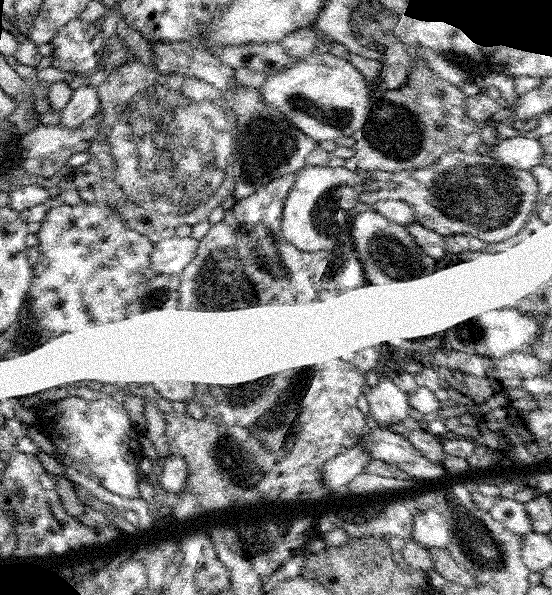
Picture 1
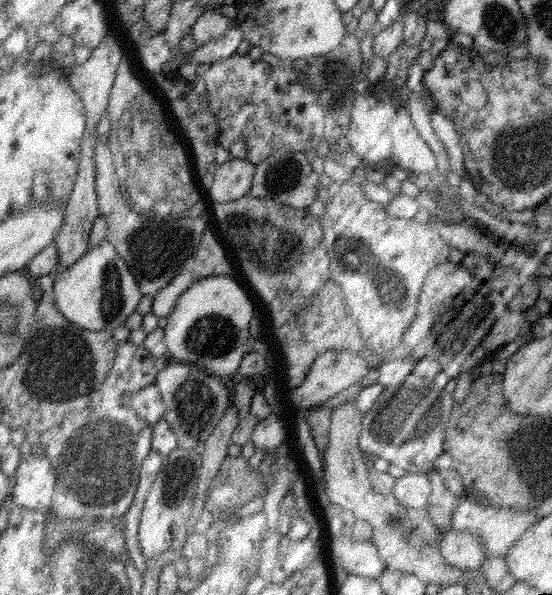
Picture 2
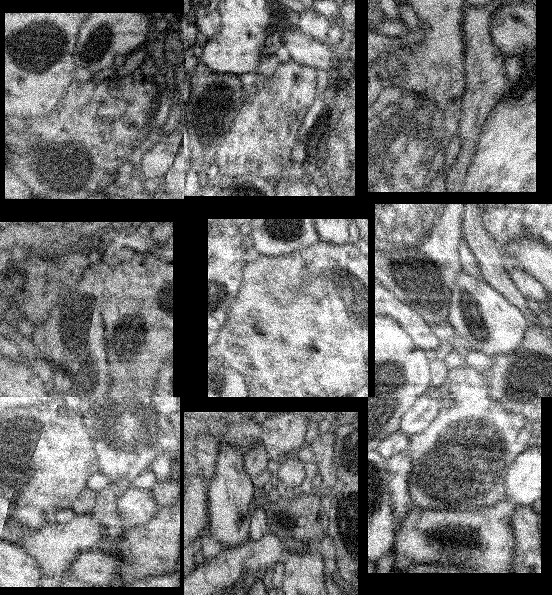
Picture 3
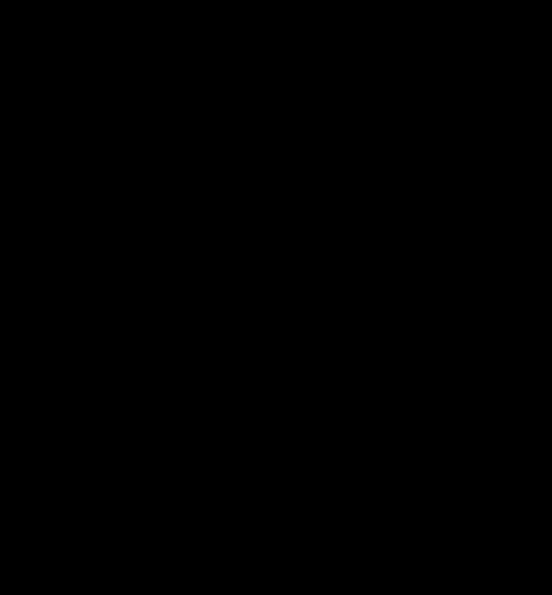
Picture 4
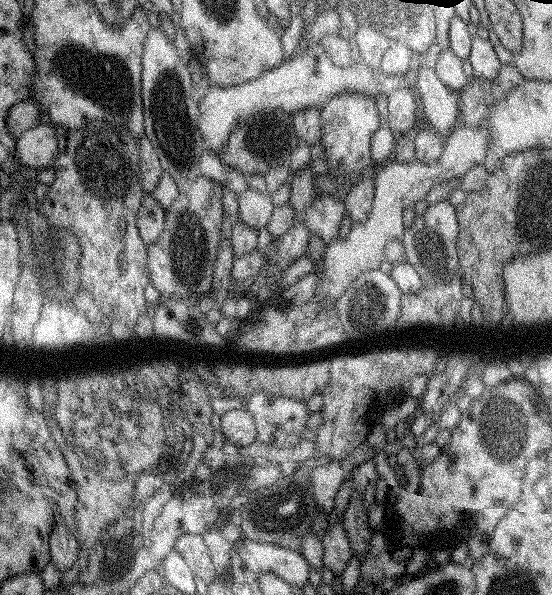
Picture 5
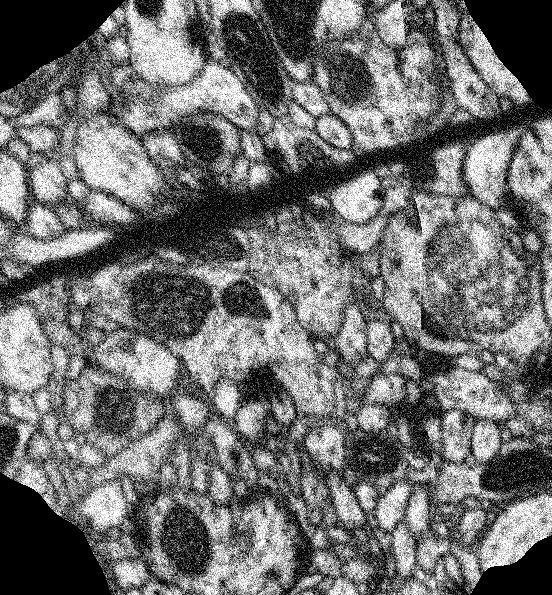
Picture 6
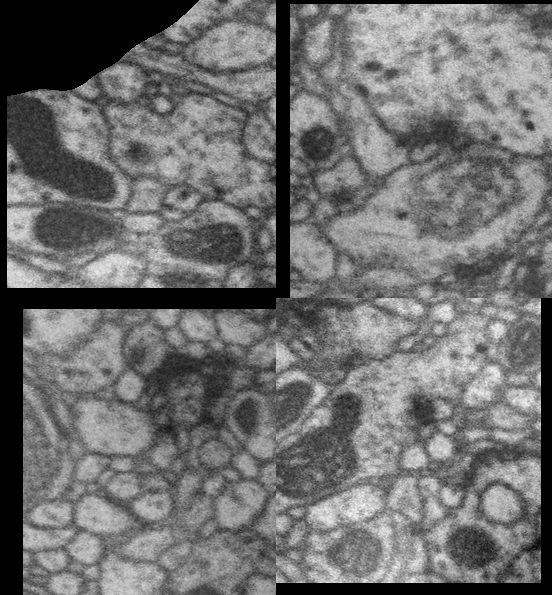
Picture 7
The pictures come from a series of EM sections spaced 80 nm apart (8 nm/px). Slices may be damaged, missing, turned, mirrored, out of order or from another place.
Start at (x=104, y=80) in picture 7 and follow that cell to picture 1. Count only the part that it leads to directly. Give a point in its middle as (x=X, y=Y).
(x=523, y=153)

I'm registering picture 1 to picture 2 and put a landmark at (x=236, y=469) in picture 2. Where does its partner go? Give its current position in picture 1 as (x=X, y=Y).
(x=458, y=389)

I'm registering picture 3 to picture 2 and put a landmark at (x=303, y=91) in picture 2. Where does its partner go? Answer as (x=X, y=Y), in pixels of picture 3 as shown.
(x=236, y=111)

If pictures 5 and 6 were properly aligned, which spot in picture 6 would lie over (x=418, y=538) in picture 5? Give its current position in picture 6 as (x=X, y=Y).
(x=293, y=575)

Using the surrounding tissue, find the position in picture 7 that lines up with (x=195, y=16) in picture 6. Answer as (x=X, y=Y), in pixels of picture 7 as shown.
(x=35, y=265)

